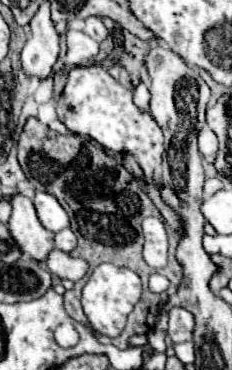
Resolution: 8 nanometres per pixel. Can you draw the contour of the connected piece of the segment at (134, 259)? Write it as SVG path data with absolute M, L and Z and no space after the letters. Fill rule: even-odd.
M28 118L18 142L18 162L26 174L26 178L44 180L44 188L48 194L56 196L56 200L62 204L62 208L70 216L72 232L78 236L78 246L70 254L74 258L82 258L88 262L88 272L82 280L74 284L74 290L64 294L66 312L82 322L82 306L80 306L80 294L82 286L86 284L86 278L92 274L92 270L100 262L110 262L116 266L124 266L134 270L142 278L142 298L132 310L132 316L128 316L128 324L122 330L120 336L112 338L110 342L118 348L128 348L128 338L134 334L146 334L154 328L156 316L160 312L160 294L152 294L148 290L148 276L154 272L142 258L142 218L144 216L160 216L148 194L144 192L144 182L134 178L114 156L106 154L96 140L86 136L62 136L54 130L50 130L46 124L38 122L36 118Z

